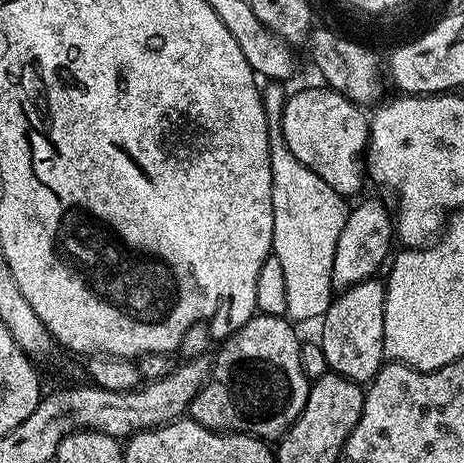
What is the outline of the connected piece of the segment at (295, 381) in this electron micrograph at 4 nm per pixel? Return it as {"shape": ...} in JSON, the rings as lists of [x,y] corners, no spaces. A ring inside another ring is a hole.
{"shape":[[[255,314],[240,329],[221,340],[218,352],[213,352],[210,378],[196,393],[188,415],[200,425],[213,431],[225,431],[235,435],[254,435],[257,439],[277,440],[300,417],[308,401],[311,379],[300,365],[302,343],[294,332],[295,324],[281,315]]]}

